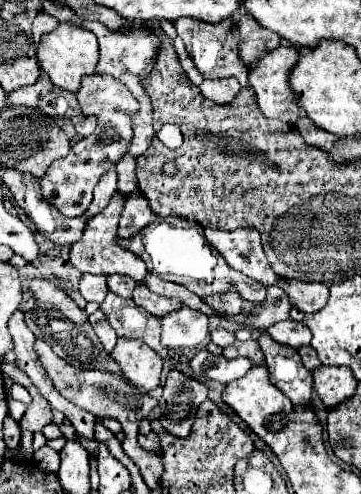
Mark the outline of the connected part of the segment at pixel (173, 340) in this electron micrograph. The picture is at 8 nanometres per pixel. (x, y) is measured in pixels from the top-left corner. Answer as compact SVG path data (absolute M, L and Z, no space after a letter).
M181 308L161 318L161 342L169 348L195 348L209 336L209 318L197 310Z

